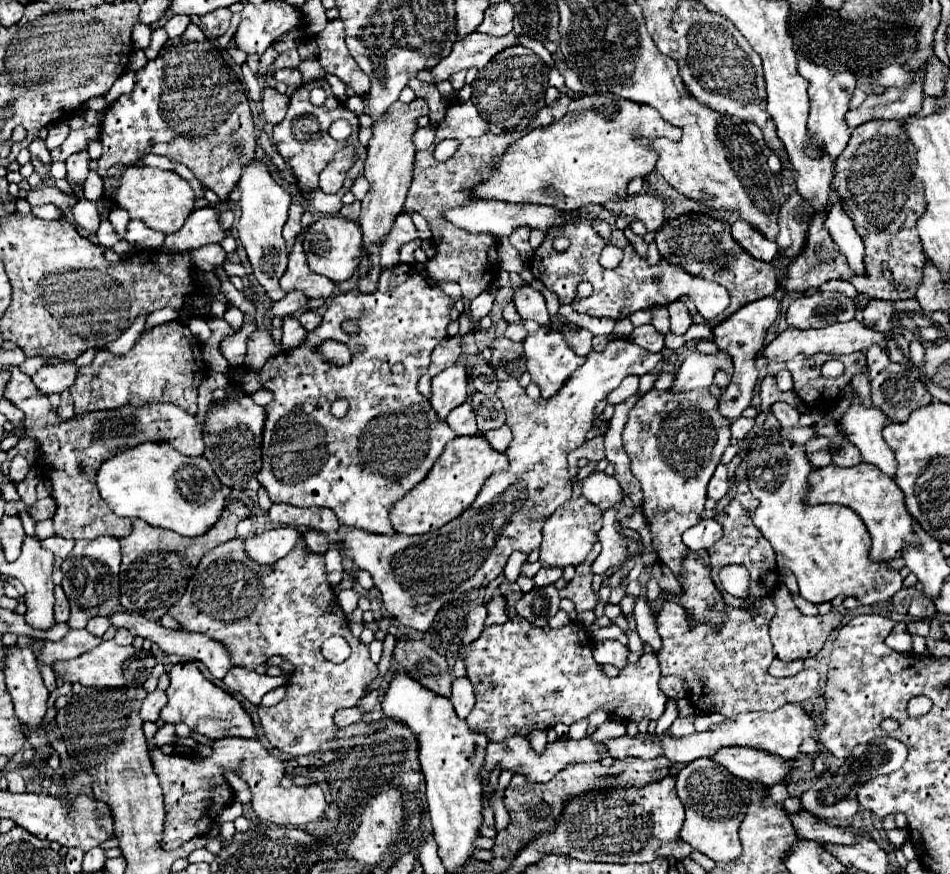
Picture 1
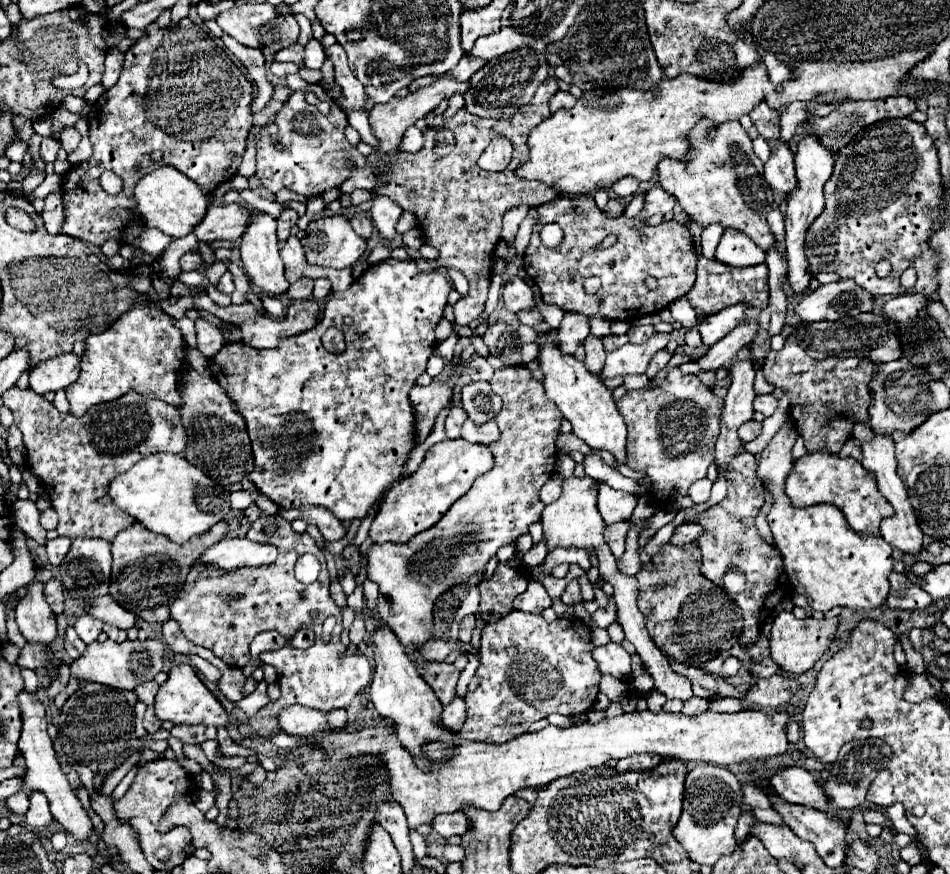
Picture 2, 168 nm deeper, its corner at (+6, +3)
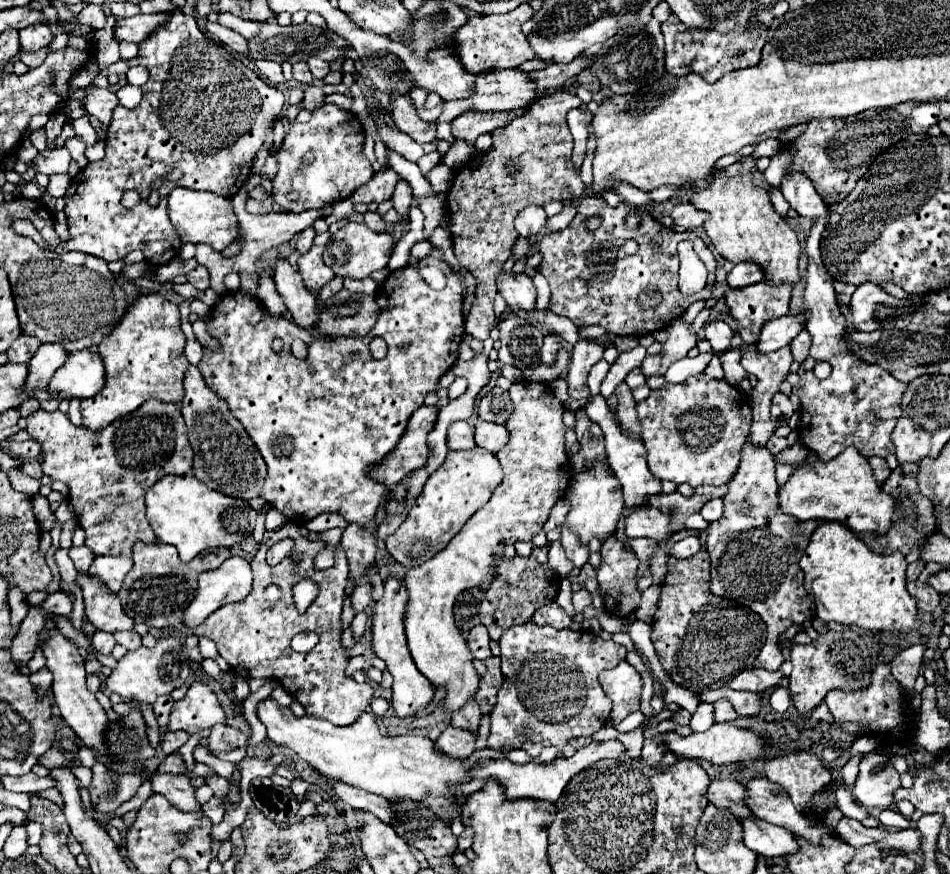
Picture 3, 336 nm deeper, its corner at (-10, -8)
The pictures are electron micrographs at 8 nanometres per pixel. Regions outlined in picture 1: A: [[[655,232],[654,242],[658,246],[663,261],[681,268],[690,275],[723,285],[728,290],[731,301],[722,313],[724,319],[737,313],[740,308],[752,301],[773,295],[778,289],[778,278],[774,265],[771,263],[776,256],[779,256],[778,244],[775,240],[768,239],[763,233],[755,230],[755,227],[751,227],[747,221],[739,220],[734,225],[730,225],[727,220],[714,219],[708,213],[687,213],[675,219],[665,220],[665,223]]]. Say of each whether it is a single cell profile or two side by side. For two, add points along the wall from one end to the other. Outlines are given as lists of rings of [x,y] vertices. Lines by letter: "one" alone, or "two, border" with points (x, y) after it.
A: two, border (732, 225), (730, 228), (731, 236), (750, 255), (770, 262)

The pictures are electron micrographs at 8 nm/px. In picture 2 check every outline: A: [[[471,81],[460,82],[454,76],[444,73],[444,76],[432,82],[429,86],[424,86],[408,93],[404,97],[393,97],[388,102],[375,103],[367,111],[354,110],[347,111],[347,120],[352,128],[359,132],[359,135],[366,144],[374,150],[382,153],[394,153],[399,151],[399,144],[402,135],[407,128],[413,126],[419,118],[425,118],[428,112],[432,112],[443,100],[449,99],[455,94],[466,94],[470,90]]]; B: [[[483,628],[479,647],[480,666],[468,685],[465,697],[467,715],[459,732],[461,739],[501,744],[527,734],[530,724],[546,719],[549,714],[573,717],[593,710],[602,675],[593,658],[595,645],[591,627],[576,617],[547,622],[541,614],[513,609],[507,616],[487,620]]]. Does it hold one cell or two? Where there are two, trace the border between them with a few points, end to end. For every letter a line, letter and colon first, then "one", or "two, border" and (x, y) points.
A: two, border (368, 110), (368, 123), (376, 137), (377, 150)
B: one

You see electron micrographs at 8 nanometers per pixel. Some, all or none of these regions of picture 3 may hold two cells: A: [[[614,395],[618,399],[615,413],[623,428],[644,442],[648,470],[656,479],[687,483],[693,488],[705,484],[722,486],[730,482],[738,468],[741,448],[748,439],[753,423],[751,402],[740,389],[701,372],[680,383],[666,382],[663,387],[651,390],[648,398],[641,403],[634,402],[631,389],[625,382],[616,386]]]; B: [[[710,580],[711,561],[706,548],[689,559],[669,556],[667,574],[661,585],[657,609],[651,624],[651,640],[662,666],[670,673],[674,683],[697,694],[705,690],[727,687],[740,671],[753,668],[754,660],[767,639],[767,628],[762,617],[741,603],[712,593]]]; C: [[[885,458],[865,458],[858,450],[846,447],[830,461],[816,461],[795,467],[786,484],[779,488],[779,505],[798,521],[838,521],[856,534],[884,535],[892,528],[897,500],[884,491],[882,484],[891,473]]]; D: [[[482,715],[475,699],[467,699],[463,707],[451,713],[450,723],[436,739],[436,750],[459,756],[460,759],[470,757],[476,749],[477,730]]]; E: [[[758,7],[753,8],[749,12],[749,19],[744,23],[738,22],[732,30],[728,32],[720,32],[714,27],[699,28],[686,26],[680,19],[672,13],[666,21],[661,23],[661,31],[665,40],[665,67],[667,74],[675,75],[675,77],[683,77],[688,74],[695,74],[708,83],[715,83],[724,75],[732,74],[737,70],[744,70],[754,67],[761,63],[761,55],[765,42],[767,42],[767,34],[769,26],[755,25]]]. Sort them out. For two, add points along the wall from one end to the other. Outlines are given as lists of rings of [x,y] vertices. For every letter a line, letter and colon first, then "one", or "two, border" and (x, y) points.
A: two, border (637, 403), (636, 416), (641, 428), (641, 438)
B: one
C: two, border (868, 458), (867, 462), (873, 476), (881, 484)
D: two, border (450, 723), (463, 728), (476, 731)
E: one

